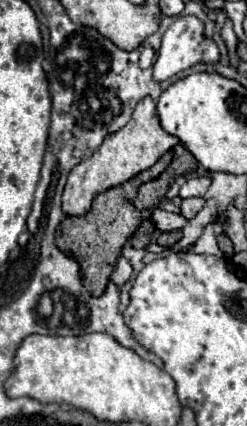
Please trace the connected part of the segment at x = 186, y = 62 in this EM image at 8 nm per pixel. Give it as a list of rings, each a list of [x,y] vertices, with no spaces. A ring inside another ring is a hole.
[[[182,16],[182,22],[176,22],[168,28],[154,62],[154,80],[162,82],[174,74],[198,64],[216,64],[220,60],[218,46],[212,38],[204,36],[204,22],[194,16]]]

